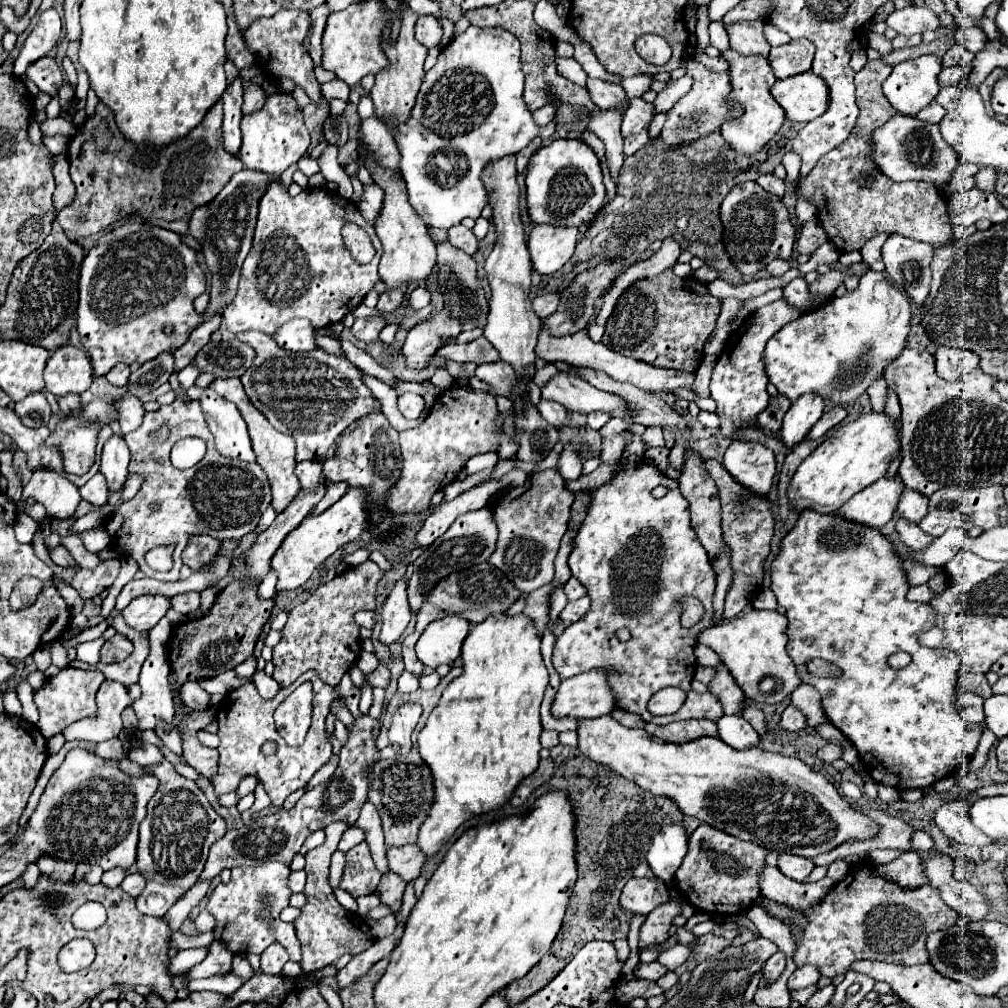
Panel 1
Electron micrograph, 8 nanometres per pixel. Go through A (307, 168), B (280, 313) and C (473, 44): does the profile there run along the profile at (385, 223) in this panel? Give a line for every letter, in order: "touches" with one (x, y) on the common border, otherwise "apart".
A: apart
B: touches (381, 253)
C: touches (409, 201)

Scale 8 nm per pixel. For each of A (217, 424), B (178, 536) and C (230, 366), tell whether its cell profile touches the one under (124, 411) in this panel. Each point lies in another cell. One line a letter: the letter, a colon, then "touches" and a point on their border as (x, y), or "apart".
A: apart
B: touches (135, 427)
C: apart

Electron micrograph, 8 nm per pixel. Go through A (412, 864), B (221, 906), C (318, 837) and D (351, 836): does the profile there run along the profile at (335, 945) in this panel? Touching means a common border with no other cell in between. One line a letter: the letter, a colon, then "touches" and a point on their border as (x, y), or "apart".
A: apart
B: touches (298, 939)
C: touches (320, 844)
D: touches (341, 836)

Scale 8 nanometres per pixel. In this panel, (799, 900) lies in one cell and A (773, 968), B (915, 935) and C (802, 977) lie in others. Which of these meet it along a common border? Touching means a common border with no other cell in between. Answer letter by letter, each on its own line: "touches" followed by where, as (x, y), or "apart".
A: apart
B: touches (821, 901)
C: apart

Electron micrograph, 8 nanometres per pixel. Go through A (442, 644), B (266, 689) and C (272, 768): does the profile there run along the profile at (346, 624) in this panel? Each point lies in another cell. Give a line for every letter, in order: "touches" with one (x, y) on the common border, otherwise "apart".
A: apart
B: touches (276, 680)
C: touches (318, 675)

